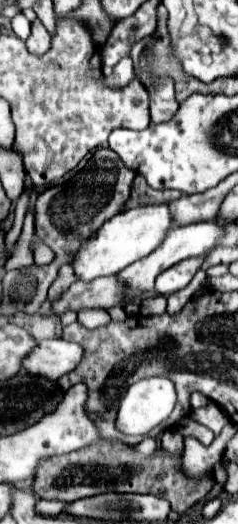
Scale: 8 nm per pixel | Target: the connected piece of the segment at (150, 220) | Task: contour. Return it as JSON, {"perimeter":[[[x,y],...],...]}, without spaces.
{"perimeter":[[[169,203],[127,209],[119,215],[115,215],[113,219],[109,219],[107,223],[103,223],[103,227],[97,231],[97,235],[93,235],[91,239],[87,239],[81,245],[73,267],[83,281],[91,281],[101,275],[119,273],[121,269],[129,267],[131,263],[135,263],[135,261],[147,257],[151,251],[155,251],[155,247],[159,247],[159,243],[163,243],[171,225],[173,225],[173,215],[169,209]]]}

